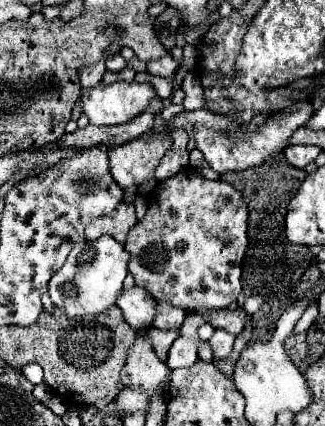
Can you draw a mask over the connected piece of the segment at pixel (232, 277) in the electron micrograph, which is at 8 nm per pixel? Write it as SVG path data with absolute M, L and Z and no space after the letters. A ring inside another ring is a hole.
M184 167L180 173L176 173L174 177L170 179L164 179L160 181L154 191L152 191L152 197L148 201L148 211L144 215L142 221L136 223L136 227L130 229L128 233L128 239L124 243L124 249L130 253L130 263L128 263L128 271L132 273L134 281L138 287L150 291L154 295L156 301L168 301L168 303L174 303L178 307L182 307L184 311L196 311L196 309L224 309L224 307L230 307L232 303L236 303L240 291L242 291L242 285L240 285L240 277L242 277L242 259L244 259L244 253L246 253L246 245L248 245L248 207L242 199L242 193L238 189L234 189L232 185L224 183L224 181L208 181L204 177L198 175L196 169L192 167Z

